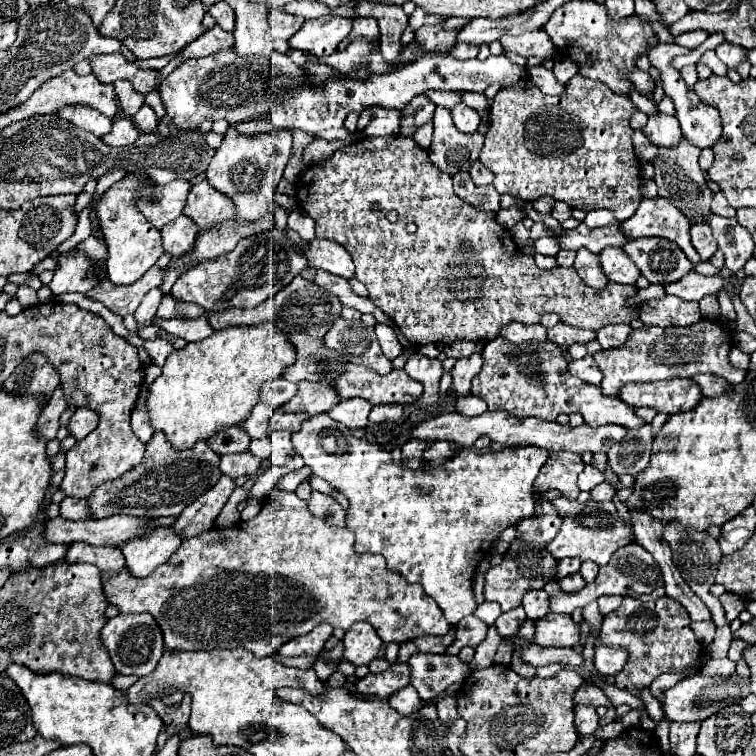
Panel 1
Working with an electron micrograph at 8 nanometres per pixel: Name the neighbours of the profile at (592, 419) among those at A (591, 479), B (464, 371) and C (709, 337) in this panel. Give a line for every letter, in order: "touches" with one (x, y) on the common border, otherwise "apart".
A: apart
B: touches (476, 374)
C: touches (606, 394)

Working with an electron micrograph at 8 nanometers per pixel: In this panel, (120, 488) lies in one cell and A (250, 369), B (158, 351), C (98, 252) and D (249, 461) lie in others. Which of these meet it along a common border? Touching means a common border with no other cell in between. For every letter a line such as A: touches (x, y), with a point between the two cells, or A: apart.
A: touches (177, 448)
B: apart
C: apart
D: touches (219, 466)

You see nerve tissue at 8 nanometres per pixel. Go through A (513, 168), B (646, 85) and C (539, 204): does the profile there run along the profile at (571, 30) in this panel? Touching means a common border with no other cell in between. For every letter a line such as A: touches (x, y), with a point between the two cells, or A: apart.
A: touches (604, 84)
B: touches (630, 78)
C: apart

